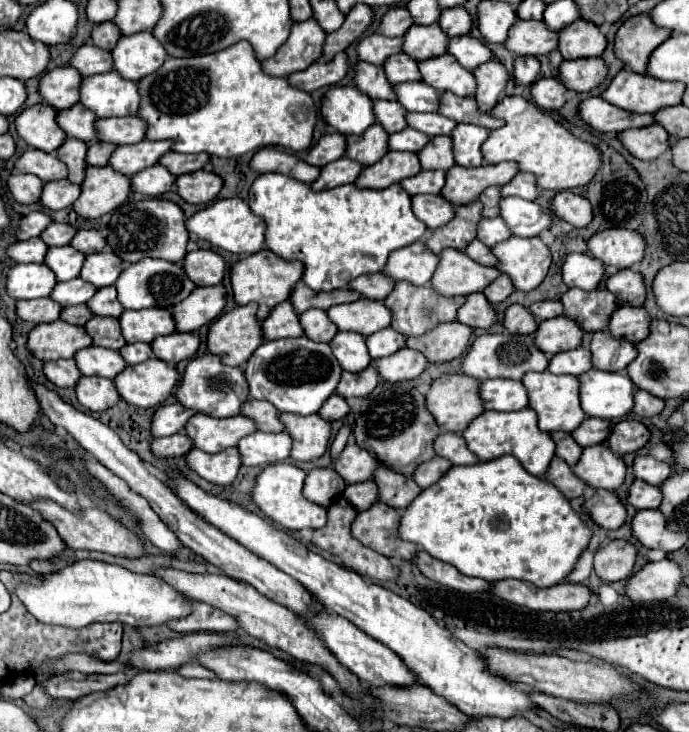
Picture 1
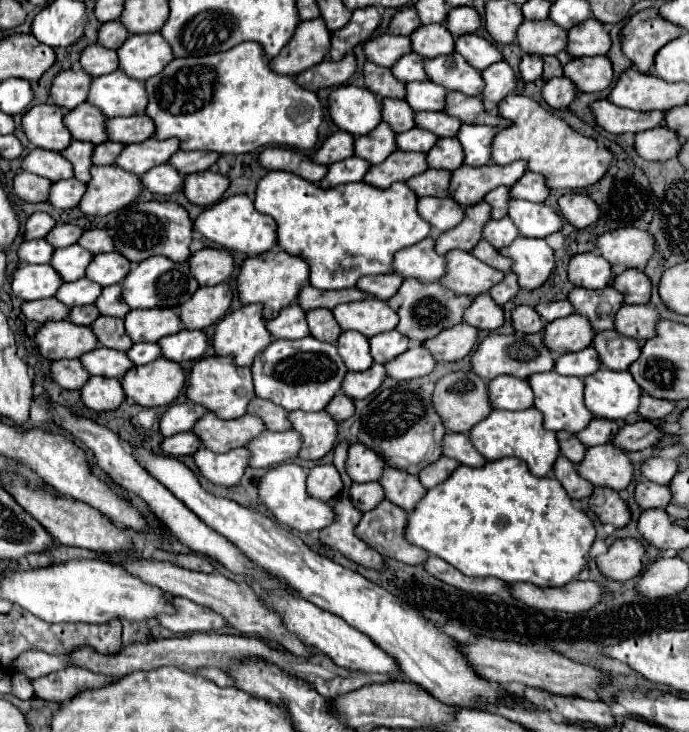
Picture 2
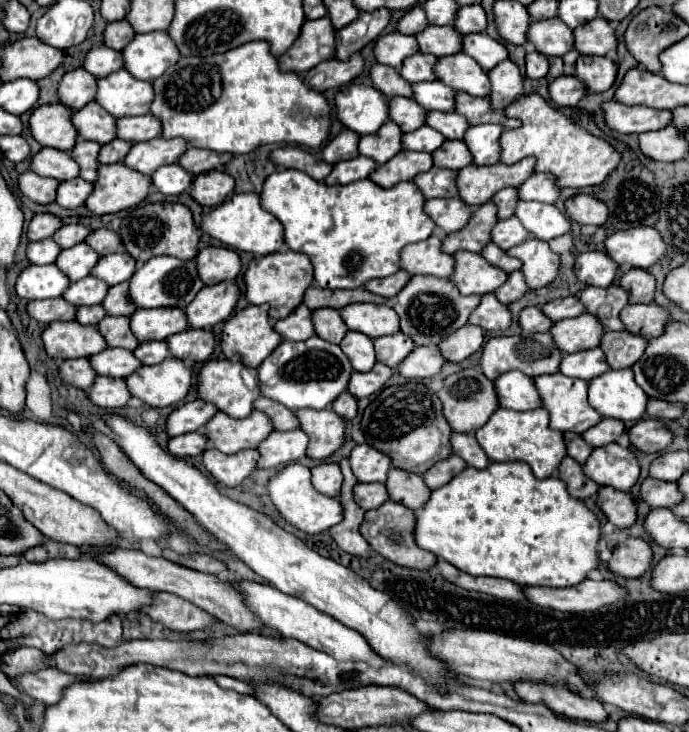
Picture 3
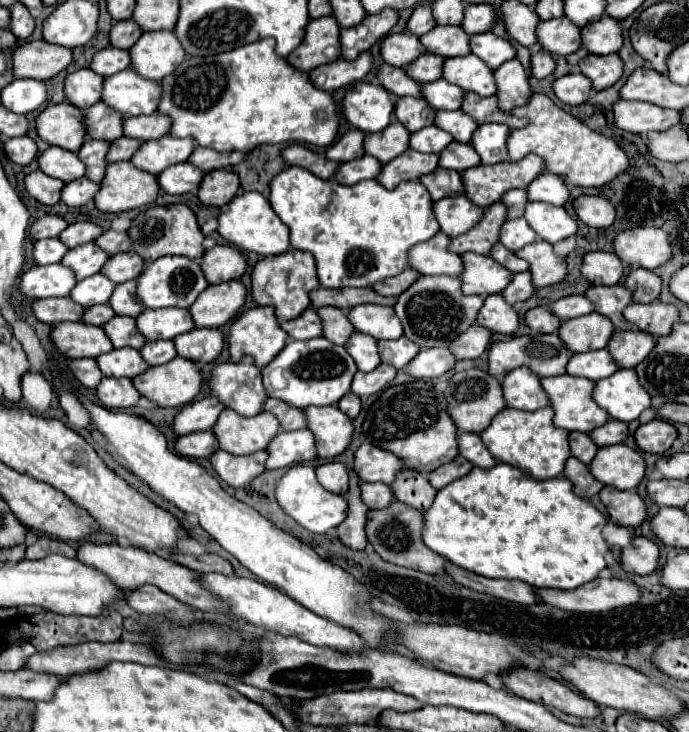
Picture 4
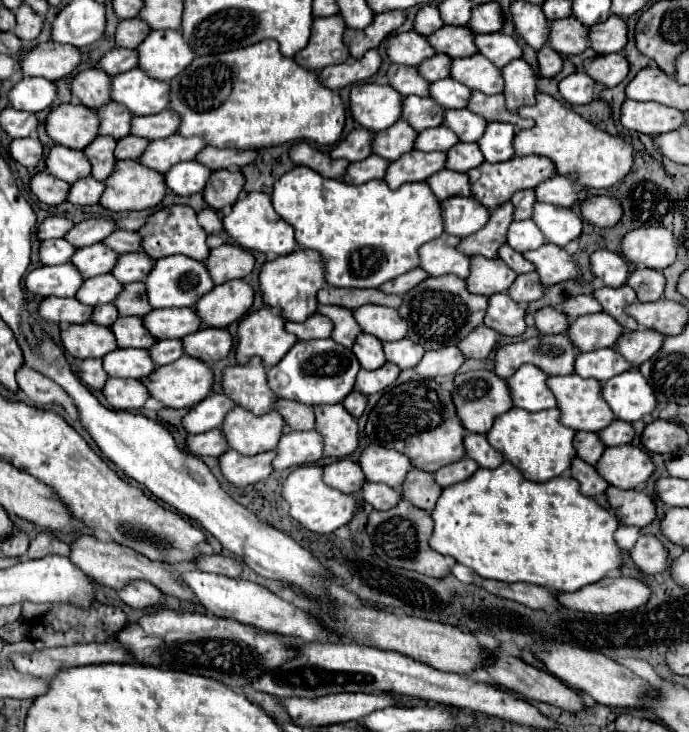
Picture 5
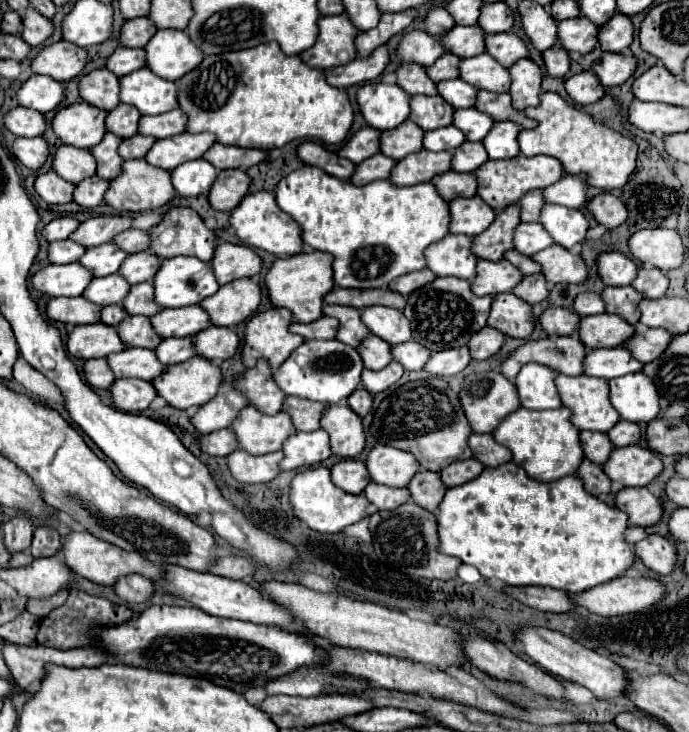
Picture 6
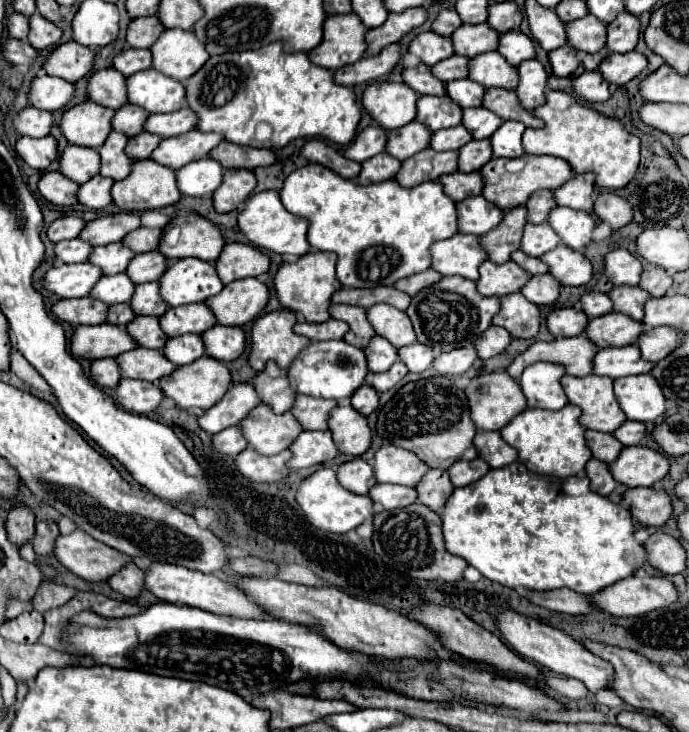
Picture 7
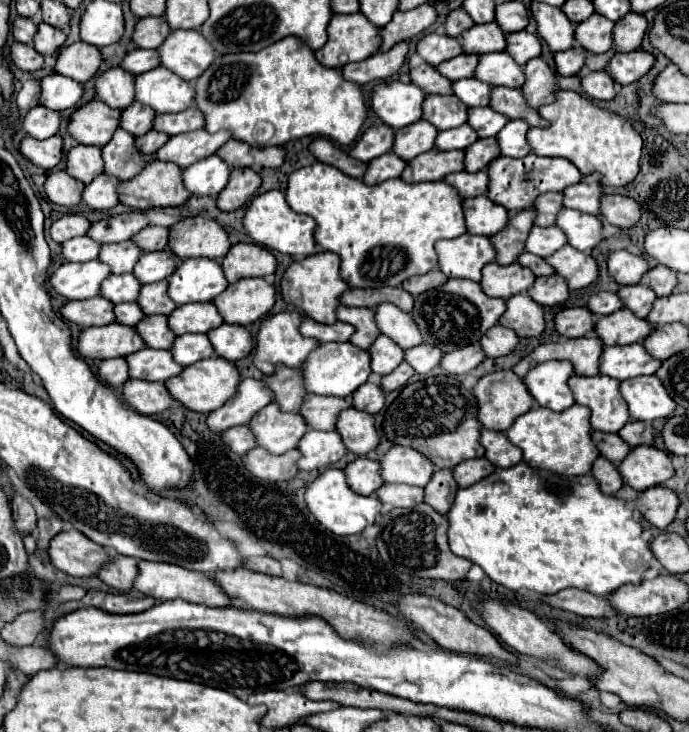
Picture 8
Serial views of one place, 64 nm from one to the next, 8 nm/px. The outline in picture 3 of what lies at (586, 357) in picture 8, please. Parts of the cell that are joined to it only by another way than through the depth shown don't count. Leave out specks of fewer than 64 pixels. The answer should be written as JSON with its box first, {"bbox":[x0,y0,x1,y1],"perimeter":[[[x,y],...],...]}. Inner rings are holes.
{"bbox":[480,334,560,380],"perimeter":[[[530,334],[530,336],[494,336],[486,340],[482,346],[482,356],[480,356],[480,368],[482,374],[490,380],[496,380],[496,376],[510,372],[510,370],[520,370],[526,376],[534,378],[540,374],[554,374],[558,372],[560,366],[560,352],[552,344],[552,338],[548,334]]]}

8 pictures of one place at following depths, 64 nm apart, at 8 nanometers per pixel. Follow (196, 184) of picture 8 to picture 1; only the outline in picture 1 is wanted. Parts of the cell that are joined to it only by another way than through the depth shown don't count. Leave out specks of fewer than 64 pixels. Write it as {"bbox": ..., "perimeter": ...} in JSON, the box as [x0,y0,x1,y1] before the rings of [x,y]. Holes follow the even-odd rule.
{"bbox":[130,164,176,196],"perimeter":[[[158,164],[158,166],[150,166],[150,168],[144,168],[136,174],[132,174],[130,188],[132,188],[132,192],[140,192],[146,196],[160,196],[174,186],[174,180],[176,178]]]}

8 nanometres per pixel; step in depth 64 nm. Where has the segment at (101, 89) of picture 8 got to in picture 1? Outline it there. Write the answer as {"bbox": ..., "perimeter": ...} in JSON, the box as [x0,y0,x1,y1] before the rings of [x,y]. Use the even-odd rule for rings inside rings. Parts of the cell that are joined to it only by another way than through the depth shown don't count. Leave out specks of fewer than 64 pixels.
{"bbox":[38,66,82,110],"perimeter":[[[72,66],[52,68],[38,80],[38,92],[46,104],[64,110],[78,102],[76,88],[80,88],[80,80],[82,76]]]}

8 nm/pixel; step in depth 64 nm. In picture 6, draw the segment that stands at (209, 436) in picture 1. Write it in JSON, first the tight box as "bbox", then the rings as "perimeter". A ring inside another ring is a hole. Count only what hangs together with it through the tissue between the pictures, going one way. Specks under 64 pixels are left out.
{"bbox":[230,406,296,454],"perimeter":[[[244,406],[240,414],[230,424],[230,430],[236,436],[238,448],[248,454],[268,454],[282,448],[286,436],[296,432],[288,414],[278,412],[274,416],[260,414],[252,406]]]}

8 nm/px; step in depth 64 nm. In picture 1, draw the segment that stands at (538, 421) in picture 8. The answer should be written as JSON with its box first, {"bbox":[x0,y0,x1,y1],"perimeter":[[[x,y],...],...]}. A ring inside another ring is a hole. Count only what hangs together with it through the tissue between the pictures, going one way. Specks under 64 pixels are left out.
{"bbox":[462,408,554,478],"perimeter":[[[530,408],[518,412],[482,412],[466,426],[462,436],[478,460],[494,460],[502,454],[514,454],[520,464],[538,478],[544,476],[550,460],[554,458],[554,442],[548,432],[540,432],[536,426],[536,414]]]}

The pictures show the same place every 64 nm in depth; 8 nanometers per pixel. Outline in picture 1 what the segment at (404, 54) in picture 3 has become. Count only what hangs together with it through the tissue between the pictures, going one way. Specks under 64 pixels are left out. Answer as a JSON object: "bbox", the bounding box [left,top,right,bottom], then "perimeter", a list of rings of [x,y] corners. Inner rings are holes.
{"bbox":[356,32,402,66],"perimeter":[[[374,32],[358,42],[356,52],[358,52],[358,60],[364,60],[374,66],[382,66],[388,56],[402,52],[402,38],[388,38]]]}

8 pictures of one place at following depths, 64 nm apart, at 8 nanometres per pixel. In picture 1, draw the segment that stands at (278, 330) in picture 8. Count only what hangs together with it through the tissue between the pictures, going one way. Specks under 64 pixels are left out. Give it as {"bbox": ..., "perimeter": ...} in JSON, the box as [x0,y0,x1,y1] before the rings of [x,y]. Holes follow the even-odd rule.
{"bbox":[206,304,262,366],"perimeter":[[[258,304],[236,306],[230,312],[224,312],[216,318],[206,336],[208,352],[216,356],[224,356],[222,360],[228,366],[244,366],[248,356],[262,344],[262,328],[256,320]]]}

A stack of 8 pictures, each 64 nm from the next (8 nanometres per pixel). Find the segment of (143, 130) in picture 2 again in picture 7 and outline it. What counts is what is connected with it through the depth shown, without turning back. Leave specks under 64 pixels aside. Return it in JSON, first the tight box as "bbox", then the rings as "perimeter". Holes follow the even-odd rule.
{"bbox":[144,108,196,138],"perimeter":[[[180,108],[168,114],[148,116],[144,122],[144,132],[158,134],[160,138],[170,138],[170,136],[178,136],[192,130],[194,124],[196,124],[196,116],[192,116],[190,108]]]}

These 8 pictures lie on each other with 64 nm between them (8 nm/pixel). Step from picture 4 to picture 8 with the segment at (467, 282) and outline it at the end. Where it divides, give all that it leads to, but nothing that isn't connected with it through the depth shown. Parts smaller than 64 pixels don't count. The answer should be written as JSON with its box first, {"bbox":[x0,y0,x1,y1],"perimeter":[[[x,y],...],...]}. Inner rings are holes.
{"bbox":[482,262,536,298],"perimeter":[[[496,262],[486,264],[482,270],[482,292],[492,298],[508,298],[514,294],[522,294],[532,286],[532,280],[536,276],[528,272],[528,268],[522,268],[520,264],[512,262],[508,266],[500,266]]]}

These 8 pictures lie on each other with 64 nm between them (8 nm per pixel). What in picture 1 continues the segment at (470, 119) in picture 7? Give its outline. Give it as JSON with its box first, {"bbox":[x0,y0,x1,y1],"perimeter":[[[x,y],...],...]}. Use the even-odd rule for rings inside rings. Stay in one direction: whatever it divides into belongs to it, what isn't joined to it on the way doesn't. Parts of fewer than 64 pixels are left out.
{"bbox":[406,112,456,136],"perimeter":[[[428,112],[428,114],[408,114],[406,116],[408,128],[414,128],[418,132],[424,132],[428,136],[438,136],[438,134],[450,134],[452,128],[456,126],[454,120],[448,120],[440,116],[438,112]]]}

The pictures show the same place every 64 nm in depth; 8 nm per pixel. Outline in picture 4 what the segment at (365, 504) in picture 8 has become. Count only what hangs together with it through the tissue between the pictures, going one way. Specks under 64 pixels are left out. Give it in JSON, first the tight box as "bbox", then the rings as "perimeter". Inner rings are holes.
{"bbox":[276,464,348,534],"perimeter":[[[296,464],[288,468],[288,472],[278,480],[276,484],[276,500],[280,508],[294,518],[302,528],[306,528],[312,534],[324,534],[330,528],[336,528],[344,522],[344,516],[348,516],[348,504],[344,496],[336,496],[324,488],[320,488],[316,480],[316,472],[312,466]]]}

